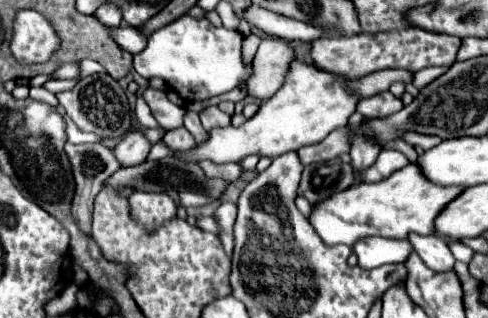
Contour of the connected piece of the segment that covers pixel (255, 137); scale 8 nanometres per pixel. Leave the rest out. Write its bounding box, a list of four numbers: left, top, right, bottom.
[173,60,357,164]

